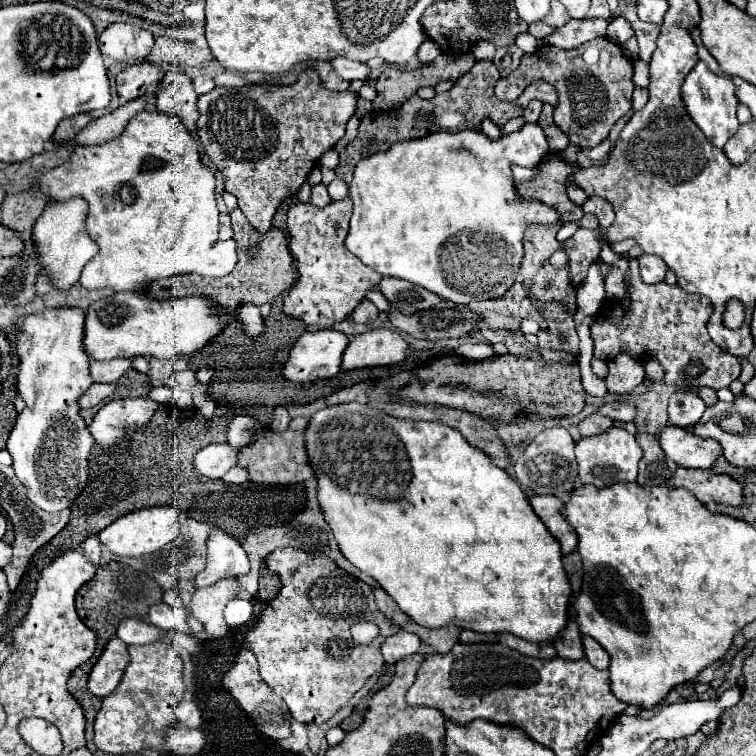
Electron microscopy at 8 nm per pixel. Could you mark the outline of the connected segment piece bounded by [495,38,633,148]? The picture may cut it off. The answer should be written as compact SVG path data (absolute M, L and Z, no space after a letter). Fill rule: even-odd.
M595 38L591 42L591 60L585 60L583 54L585 46L573 50L543 46L537 54L525 54L521 66L497 82L495 94L499 100L517 100L533 80L547 80L559 92L555 124L569 136L571 144L579 148L595 148L609 136L613 124L631 108L633 62L625 58L623 48L609 38Z

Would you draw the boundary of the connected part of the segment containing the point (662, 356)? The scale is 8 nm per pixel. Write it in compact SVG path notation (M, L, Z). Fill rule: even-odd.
M637 258L629 260L625 282L625 296L619 300L609 300L605 312L601 312L589 328L593 338L593 354L597 358L613 360L623 348L627 354L633 354L635 358L653 358L663 366L663 382L667 386L679 386L681 390L689 392L699 392L699 388L703 386L721 390L739 378L741 360L721 352L719 346L707 334L707 322L713 312L713 306L705 296L685 294L677 284L669 286L665 282L641 282ZM693 362L701 362L701 372L697 376L687 376L685 370Z

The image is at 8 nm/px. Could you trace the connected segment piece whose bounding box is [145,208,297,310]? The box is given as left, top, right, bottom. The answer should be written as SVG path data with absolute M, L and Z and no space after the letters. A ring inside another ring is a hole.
M239 208L231 212L231 222L233 222L233 230L235 230L233 238L237 240L237 254L239 254L239 262L231 274L227 274L225 278L205 278L197 274L171 276L171 278L155 280L145 288L145 292L151 298L161 298L161 300L177 298L177 296L211 296L213 302L217 302L225 310L235 310L245 302L251 302L255 306L273 302L275 296L291 288L297 278L297 272L295 272L293 256L289 254L287 248L285 232L279 228L269 228L267 232L255 230Z

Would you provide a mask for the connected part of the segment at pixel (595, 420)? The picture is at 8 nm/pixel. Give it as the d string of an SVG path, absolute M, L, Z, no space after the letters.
M591 414L579 422L579 434L581 436L593 436L599 432L607 432L613 426L613 420L601 414Z

